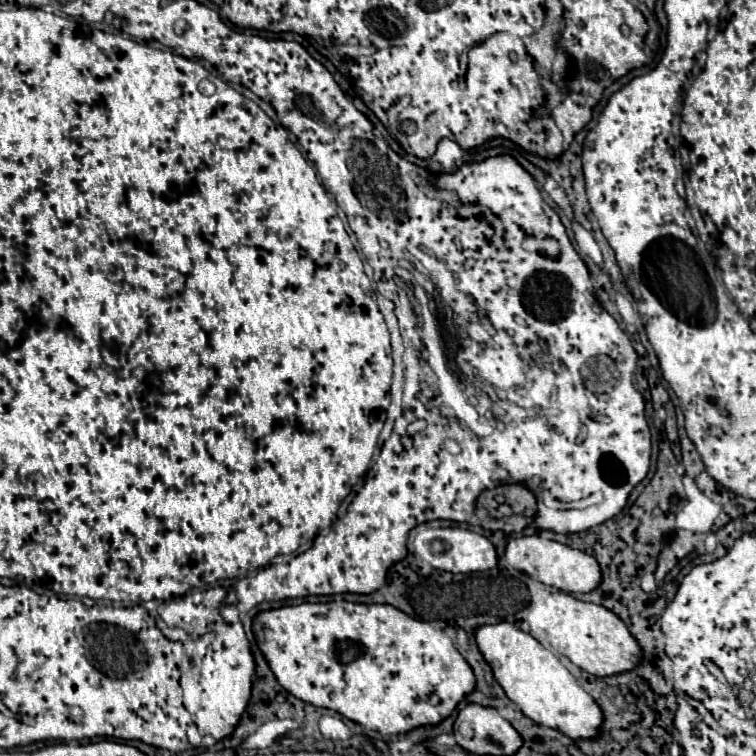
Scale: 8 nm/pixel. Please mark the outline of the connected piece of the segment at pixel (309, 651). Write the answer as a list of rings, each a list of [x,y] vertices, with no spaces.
[[[344,599],[260,611],[252,621],[258,649],[278,683],[296,699],[324,707],[382,735],[406,733],[420,725],[436,725],[474,689],[474,673],[454,643],[426,621],[418,621],[392,605],[364,605]]]

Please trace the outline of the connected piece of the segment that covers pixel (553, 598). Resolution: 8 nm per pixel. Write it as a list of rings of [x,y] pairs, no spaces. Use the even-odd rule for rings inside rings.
[[[552,593],[542,603],[530,607],[528,613],[530,635],[546,649],[568,657],[574,665],[590,675],[606,677],[630,671],[640,661],[640,647],[630,635],[628,627],[606,607],[578,601],[568,593]]]

